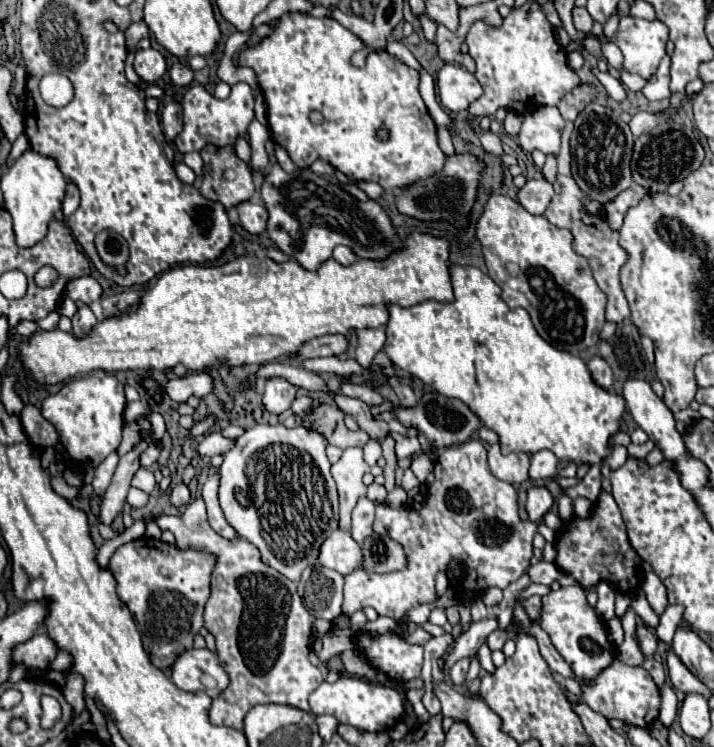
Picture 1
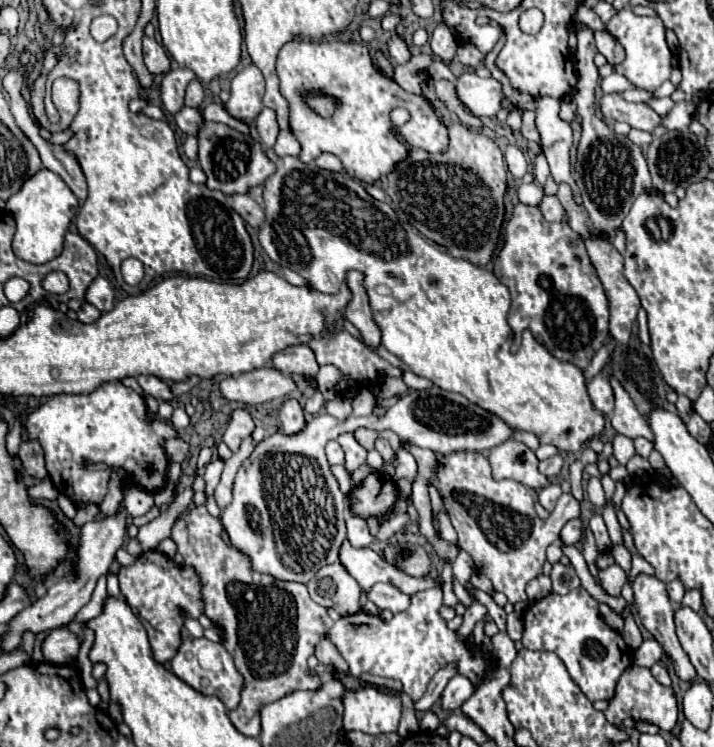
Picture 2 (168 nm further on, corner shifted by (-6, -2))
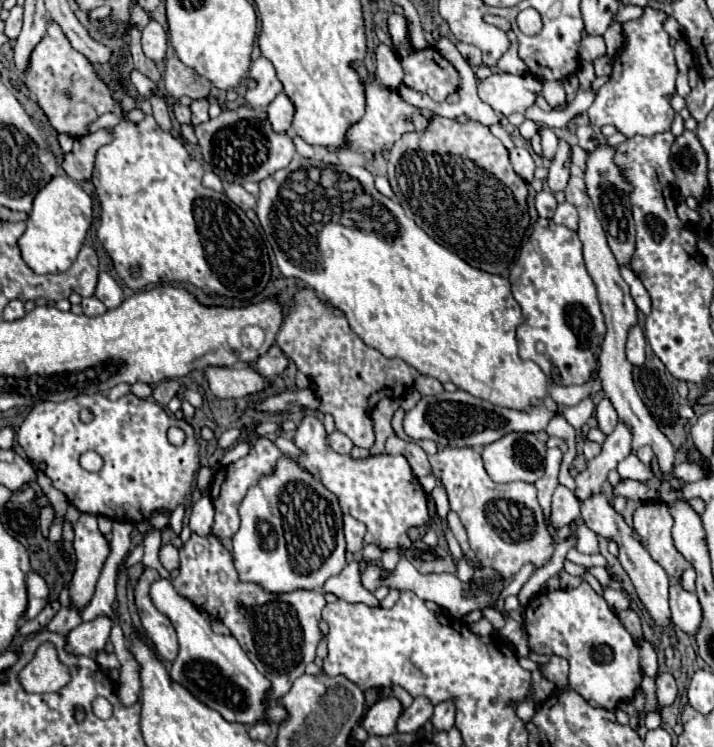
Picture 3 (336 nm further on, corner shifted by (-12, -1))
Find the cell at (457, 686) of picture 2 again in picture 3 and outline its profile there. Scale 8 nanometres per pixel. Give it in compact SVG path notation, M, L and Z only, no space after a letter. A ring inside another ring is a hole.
M454 699L442 701L434 707L434 715L432 715L432 723L438 731L448 731L454 725L456 719L456 703Z

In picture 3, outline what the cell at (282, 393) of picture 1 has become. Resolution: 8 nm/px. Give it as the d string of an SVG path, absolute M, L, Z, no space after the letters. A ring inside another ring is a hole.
M304 415L296 429L294 443L306 451L306 457L298 457L300 465L304 465L304 469L312 469L312 473L316 473L316 477L324 481L326 489L340 497L344 513L356 517L368 527L364 543L376 543L382 549L398 545L410 547L412 541L406 535L408 527L424 525L430 515L426 493L422 491L418 479L410 471L410 465L402 455L392 457L384 453L368 459L352 459L350 455L332 453L332 449L326 445L324 425L316 415Z

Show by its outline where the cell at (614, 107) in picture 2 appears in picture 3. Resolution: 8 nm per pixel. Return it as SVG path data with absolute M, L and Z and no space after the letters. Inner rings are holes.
M646 9L640 19L622 23L624 29L624 51L616 59L620 67L614 67L614 73L606 85L600 87L592 107L588 109L588 117L594 125L614 125L620 133L634 135L656 135L670 129L674 109L670 107L666 95L674 93L676 83L676 61L674 49L668 43L668 33L662 29L666 15L656 9Z

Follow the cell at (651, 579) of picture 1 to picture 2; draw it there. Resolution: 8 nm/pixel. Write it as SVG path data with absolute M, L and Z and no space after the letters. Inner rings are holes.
M672 580L672 582L666 584L666 588L668 588L670 600L676 602L676 604L680 604L680 602L682 602L682 596L684 596L684 592L686 592L686 588L682 586L682 582L680 582L680 580Z

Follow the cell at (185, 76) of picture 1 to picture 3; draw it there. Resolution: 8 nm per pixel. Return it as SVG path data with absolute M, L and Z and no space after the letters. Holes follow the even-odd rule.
M194 99L192 105L190 105L190 109L192 109L192 123L194 125L210 119L208 117L208 101L206 99Z

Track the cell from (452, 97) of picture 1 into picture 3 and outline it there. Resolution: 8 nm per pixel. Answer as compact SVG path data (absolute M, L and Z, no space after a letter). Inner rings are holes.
M494 73L478 83L478 95L496 113L508 117L510 113L524 113L542 91L542 81L532 75Z

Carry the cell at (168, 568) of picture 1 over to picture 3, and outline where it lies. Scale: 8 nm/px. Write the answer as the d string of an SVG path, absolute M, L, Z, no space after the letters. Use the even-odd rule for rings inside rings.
M144 567L140 579L134 585L134 601L138 607L140 619L142 619L142 627L144 627L146 635L150 637L152 645L156 647L156 653L164 661L174 661L178 655L176 631L172 629L170 619L164 613L160 613L150 599L150 587L158 579L160 579L160 575L156 569Z

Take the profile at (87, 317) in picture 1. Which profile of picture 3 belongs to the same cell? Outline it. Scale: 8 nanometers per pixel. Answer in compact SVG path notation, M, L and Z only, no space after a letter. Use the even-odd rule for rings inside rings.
M88 297L88 299L82 299L82 309L84 309L84 315L88 315L88 317L94 317L94 315L102 315L104 311L106 311L106 307L104 307L104 303L100 301L100 299L96 299L96 297Z

